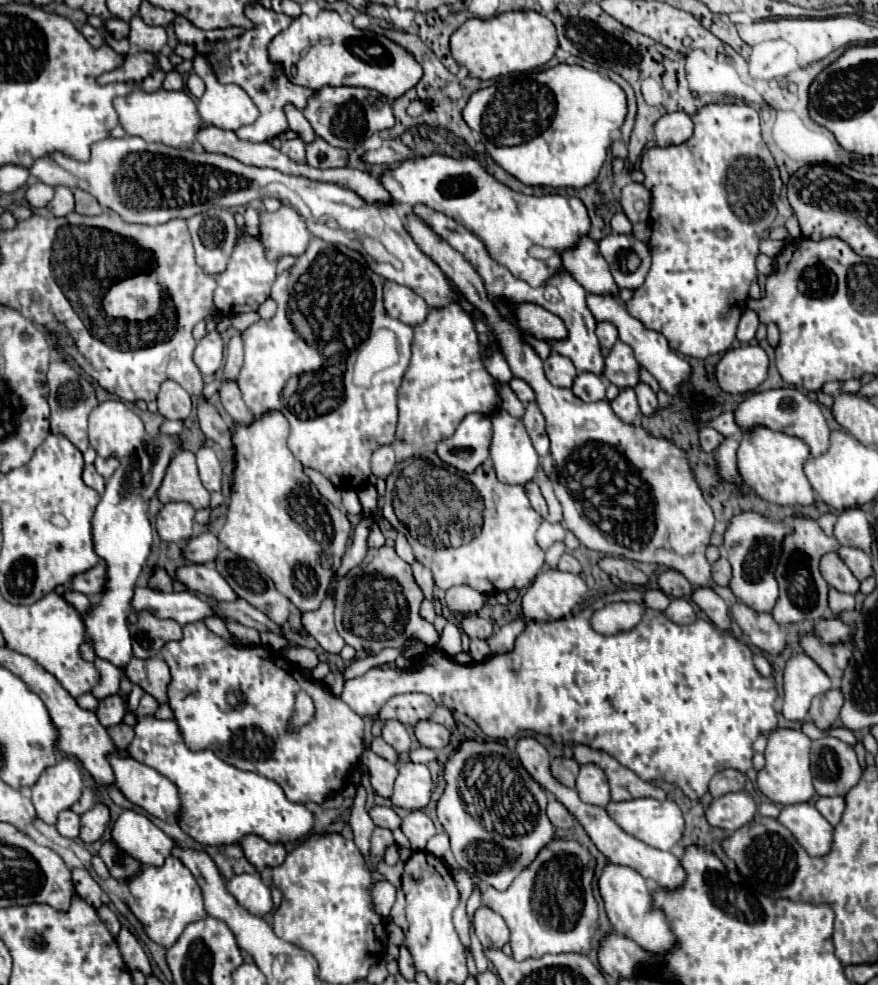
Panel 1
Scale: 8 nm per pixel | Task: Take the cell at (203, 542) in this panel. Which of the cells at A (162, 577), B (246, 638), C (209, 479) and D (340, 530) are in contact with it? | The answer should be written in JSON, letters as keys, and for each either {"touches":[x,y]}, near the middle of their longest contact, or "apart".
{"A":"apart","B":"apart","C":"apart","D":{"touches":[218,538]}}

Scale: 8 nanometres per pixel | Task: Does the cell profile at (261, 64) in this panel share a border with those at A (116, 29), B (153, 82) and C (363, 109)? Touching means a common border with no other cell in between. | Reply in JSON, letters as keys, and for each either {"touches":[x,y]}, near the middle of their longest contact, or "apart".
{"A":"apart","B":"apart","C":{"touches":[309,99]}}

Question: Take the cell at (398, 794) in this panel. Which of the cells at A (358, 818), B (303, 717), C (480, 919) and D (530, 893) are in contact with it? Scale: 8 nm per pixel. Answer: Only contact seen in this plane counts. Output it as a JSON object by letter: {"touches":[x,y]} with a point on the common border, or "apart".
{"A":"apart","B":"apart","C":"apart","D":"apart"}

